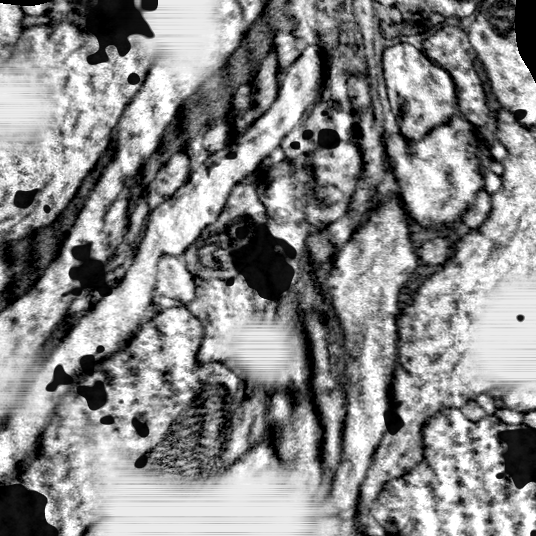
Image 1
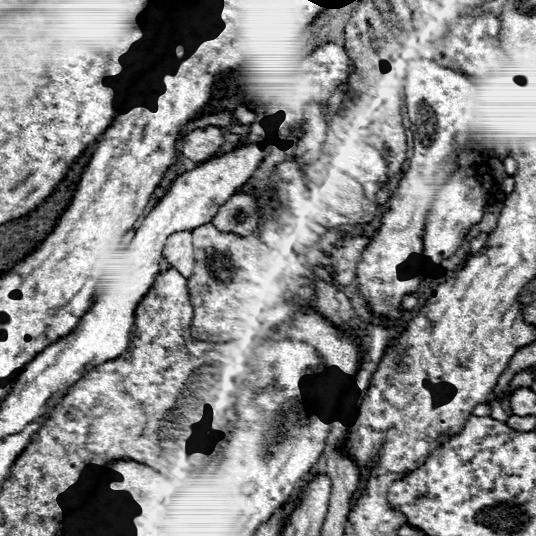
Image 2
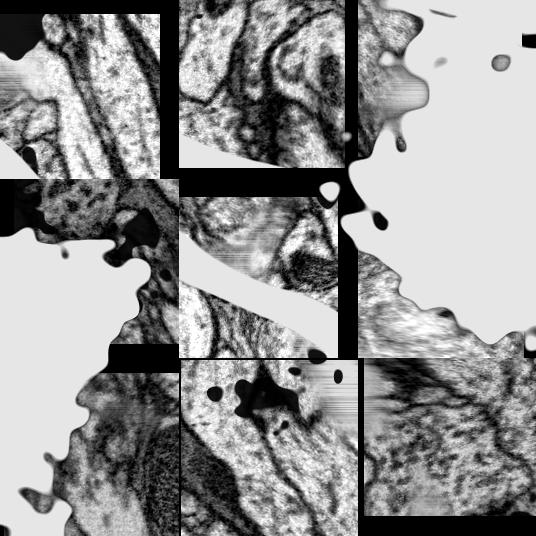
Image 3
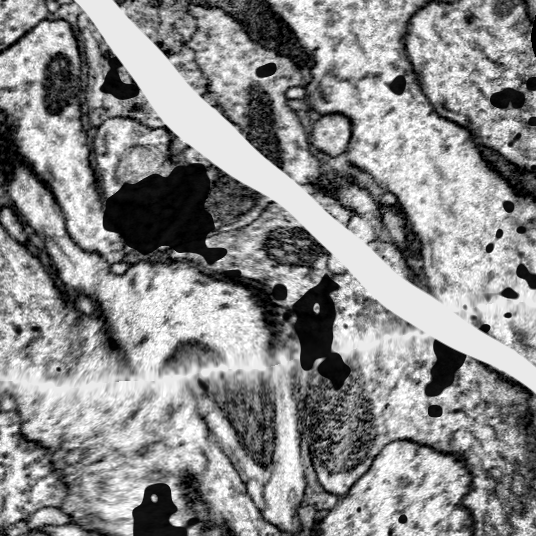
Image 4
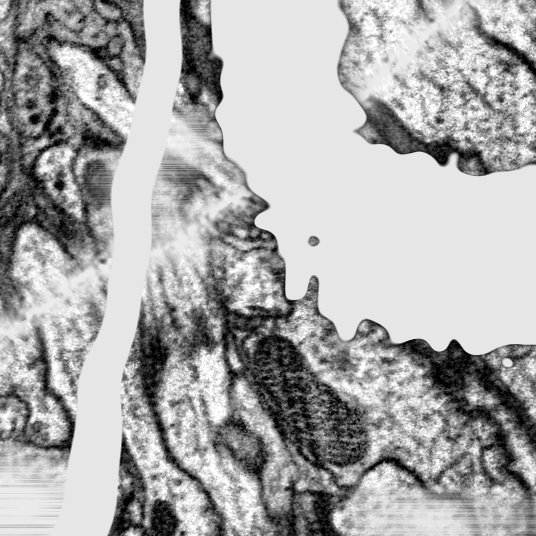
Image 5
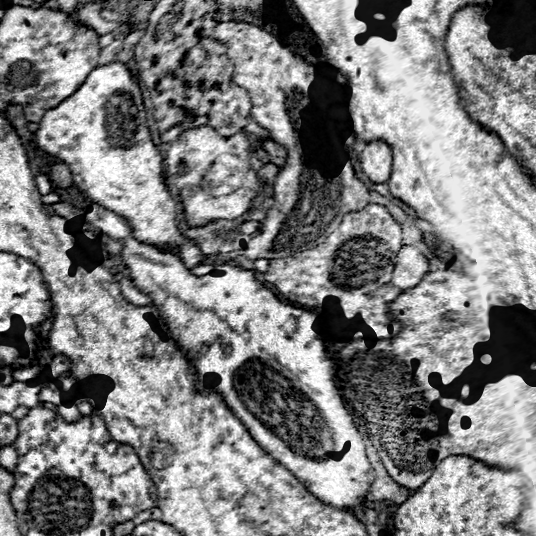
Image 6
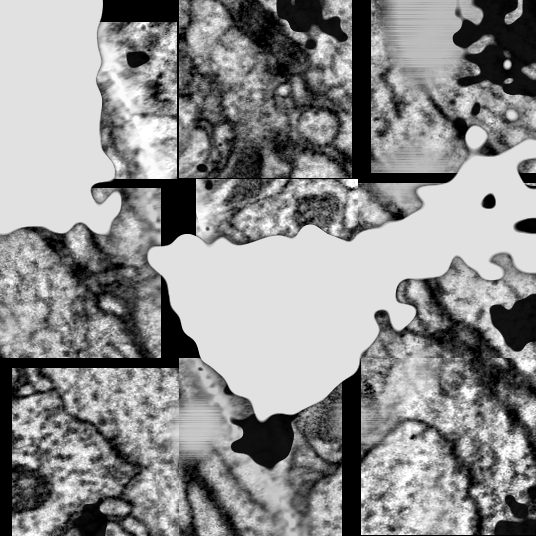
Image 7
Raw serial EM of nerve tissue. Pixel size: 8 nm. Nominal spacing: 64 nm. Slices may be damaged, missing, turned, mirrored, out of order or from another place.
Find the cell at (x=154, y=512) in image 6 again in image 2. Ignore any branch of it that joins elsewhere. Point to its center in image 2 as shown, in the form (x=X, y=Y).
(x=406, y=532)

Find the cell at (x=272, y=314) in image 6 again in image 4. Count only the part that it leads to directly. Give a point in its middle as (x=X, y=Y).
(x=201, y=336)

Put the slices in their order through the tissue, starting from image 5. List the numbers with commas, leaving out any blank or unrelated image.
5, 1, 3, 2, 7, 4, 6

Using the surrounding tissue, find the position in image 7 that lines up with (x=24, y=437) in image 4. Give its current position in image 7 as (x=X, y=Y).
(x=74, y=423)

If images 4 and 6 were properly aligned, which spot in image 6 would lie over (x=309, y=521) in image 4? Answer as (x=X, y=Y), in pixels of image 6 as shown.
(x=382, y=514)

